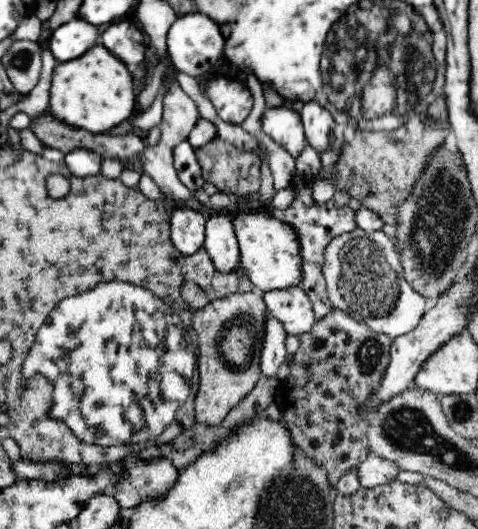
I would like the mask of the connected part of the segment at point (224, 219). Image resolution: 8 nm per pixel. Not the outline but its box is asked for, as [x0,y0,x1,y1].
[203,211,240,273]

